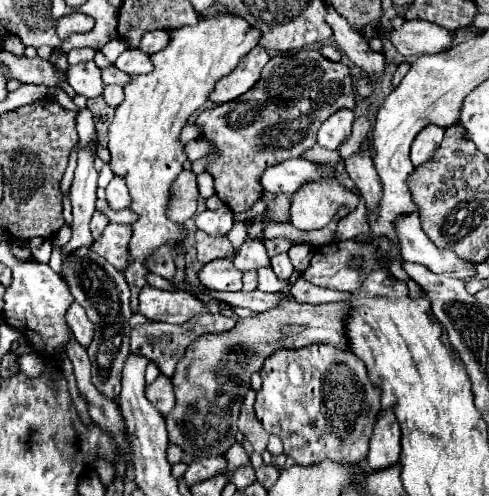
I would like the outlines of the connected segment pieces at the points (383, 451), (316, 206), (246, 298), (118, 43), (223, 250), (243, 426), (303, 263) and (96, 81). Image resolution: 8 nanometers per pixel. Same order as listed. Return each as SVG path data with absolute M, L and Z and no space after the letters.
M386 410L378 416L366 462L372 470L384 470L398 464L398 458L400 458L400 428L396 424L394 412Z
M312 180L290 198L290 224L298 230L320 230L338 212L340 206L356 208L358 196L344 188L340 180Z
M204 288L202 292L206 292L208 296L226 302L230 306L242 306L248 308L252 312L266 312L270 308L274 308L280 300L288 300L288 296L280 296L280 294L266 294L260 290L252 290L252 292L208 292L208 288Z
M115 38L109 41L101 48L101 52L111 62L114 63L118 56L127 49L125 41L120 38Z
M196 232L196 256L202 264L216 258L230 258L234 254L234 246L226 236L208 236L204 232Z
M250 388L244 402L242 402L242 410L238 416L238 428L244 434L244 438L252 444L254 452L262 454L266 450L270 434L264 432L264 428L260 426L260 422L254 416L254 396L256 396L256 392Z
M294 244L288 252L290 260L292 260L292 266L296 272L304 272L304 268L308 268L308 262L310 262L310 256L312 256L312 246L308 244Z
M92 60L68 66L68 84L76 90L76 94L82 94L86 98L100 96L104 88L100 80L100 68Z

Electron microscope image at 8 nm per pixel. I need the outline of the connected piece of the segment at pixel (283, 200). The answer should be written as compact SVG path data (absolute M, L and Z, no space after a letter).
M280 192L274 194L274 200L266 206L266 212L268 212L270 220L286 224L288 222L288 196L284 196Z

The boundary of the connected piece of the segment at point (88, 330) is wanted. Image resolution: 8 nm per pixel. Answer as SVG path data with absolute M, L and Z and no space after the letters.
M74 302L74 304L68 308L66 320L68 320L68 326L70 326L72 332L74 332L76 342L78 342L82 348L88 348L90 342L92 342L92 336L94 336L94 328L92 328L92 322L88 320L84 308L80 308L80 304Z

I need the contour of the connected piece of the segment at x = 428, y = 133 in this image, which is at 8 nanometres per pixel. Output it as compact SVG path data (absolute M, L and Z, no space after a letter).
M428 126L420 132L420 136L416 136L412 150L410 150L410 160L412 160L414 168L422 166L424 162L428 162L434 156L436 148L442 142L442 136L444 136L444 128L436 128L436 126Z

